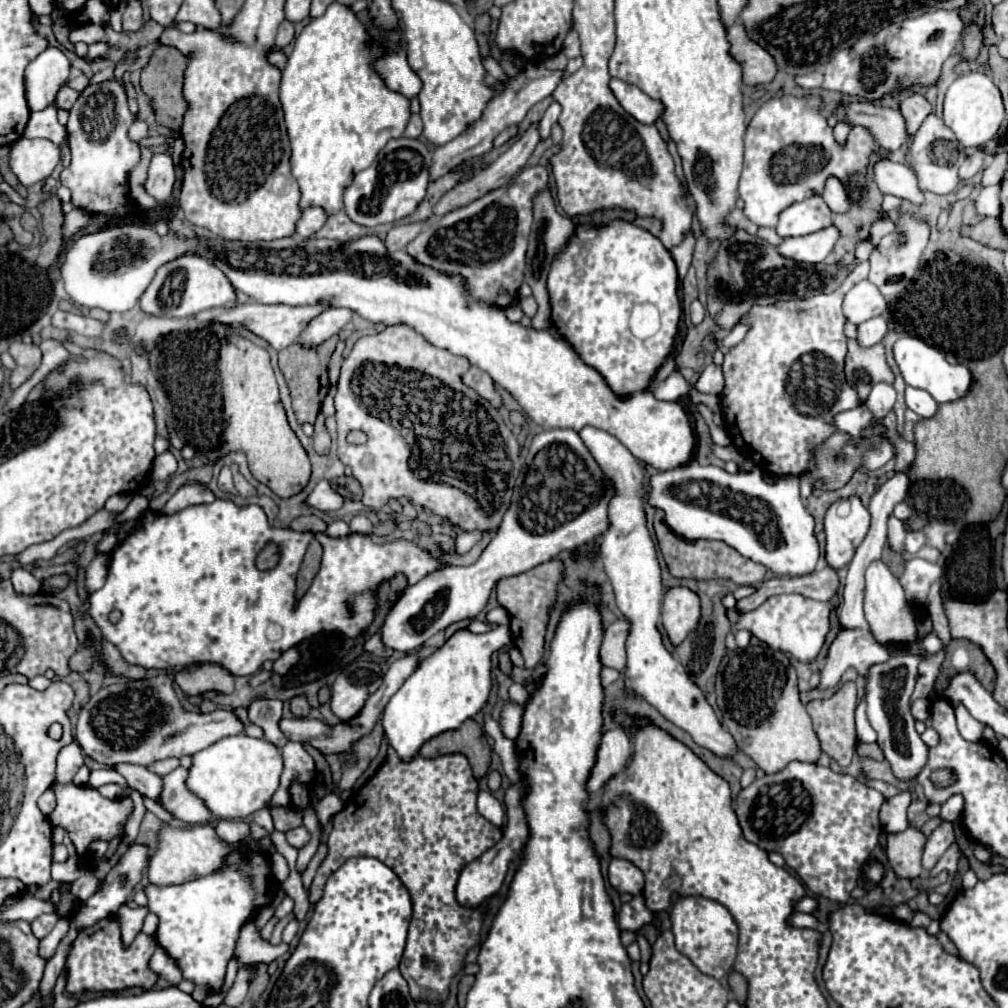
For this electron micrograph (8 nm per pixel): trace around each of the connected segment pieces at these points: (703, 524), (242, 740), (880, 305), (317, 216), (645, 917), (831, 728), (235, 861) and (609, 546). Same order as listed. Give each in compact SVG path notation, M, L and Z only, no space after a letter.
M695 460L685 468L675 468L667 472L659 472L649 480L649 502L655 508L665 510L667 526L687 538L687 540L723 540L733 546L743 556L763 564L777 576L807 576L815 570L819 560L819 542L815 538L815 520L805 508L799 496L799 478L797 476L781 476L773 484L767 484L761 476L761 470L753 472L737 472L729 474L717 466L699 466Z
M237 734L237 736L225 736L215 744L211 744L209 748L193 754L185 784L195 796L199 796L205 802L205 806L215 818L247 818L255 810L267 806L267 802L271 800L273 792L279 786L281 772L283 772L283 758L277 746L273 746L267 740L257 740L245 734Z
M861 280L859 284L855 284L843 300L843 314L853 324L861 324L873 316L883 314L885 310L887 302L883 294L869 280Z
M307 208L301 212L301 218L297 220L295 234L301 238L311 238L327 220L327 212L323 208Z
M641 894L633 896L631 902L623 904L619 914L617 914L617 922L621 926L621 930L631 930L637 932L641 926L651 922L651 910L645 906L645 898Z
M847 682L841 690L837 690L831 698L827 700L817 700L807 704L807 712L813 720L813 730L819 738L821 750L827 752L841 768L847 768L853 758L853 746L857 744L857 734L855 734L855 702L857 702L857 690L853 682Z
M219 820L215 830L225 844L233 846L225 856L225 866L213 874L177 886L147 884L143 888L149 898L149 912L159 918L155 932L157 944L175 960L185 980L195 986L205 986L211 994L221 992L241 926L253 920L263 906L269 906L279 890L279 882L271 872L269 854L263 850L251 850L255 838L251 836L251 826L247 822Z
M587 426L579 432L579 436L615 490L609 502L609 526L603 534L599 554L605 564L605 574L613 584L617 606L629 622L625 690L627 694L647 700L667 720L689 732L699 746L709 748L713 754L721 758L733 758L737 752L733 736L717 720L713 708L705 700L705 694L695 686L695 682L689 678L681 662L677 662L677 658L673 658L673 654L667 652L657 630L657 622L661 616L663 584L657 548L647 530L643 468L639 466L637 458L605 430Z

